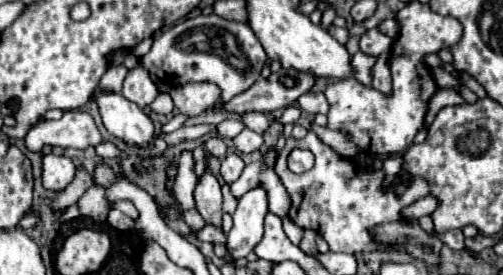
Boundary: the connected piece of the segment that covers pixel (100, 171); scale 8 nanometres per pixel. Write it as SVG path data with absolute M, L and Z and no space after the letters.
M105 165L97 167L97 171L95 171L95 183L101 185L101 187L109 187L109 185L113 185L113 183L115 183L115 177L113 177L111 169L105 167Z

